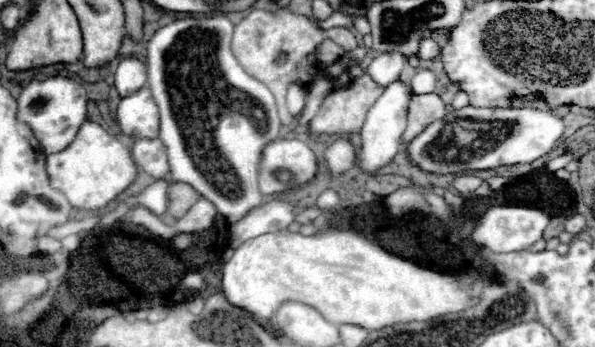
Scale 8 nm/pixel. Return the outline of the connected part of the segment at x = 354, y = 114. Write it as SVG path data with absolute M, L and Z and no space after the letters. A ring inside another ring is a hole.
M362 75L346 89L332 91L320 109L320 135L360 131L368 109L382 95L382 87L370 75Z

